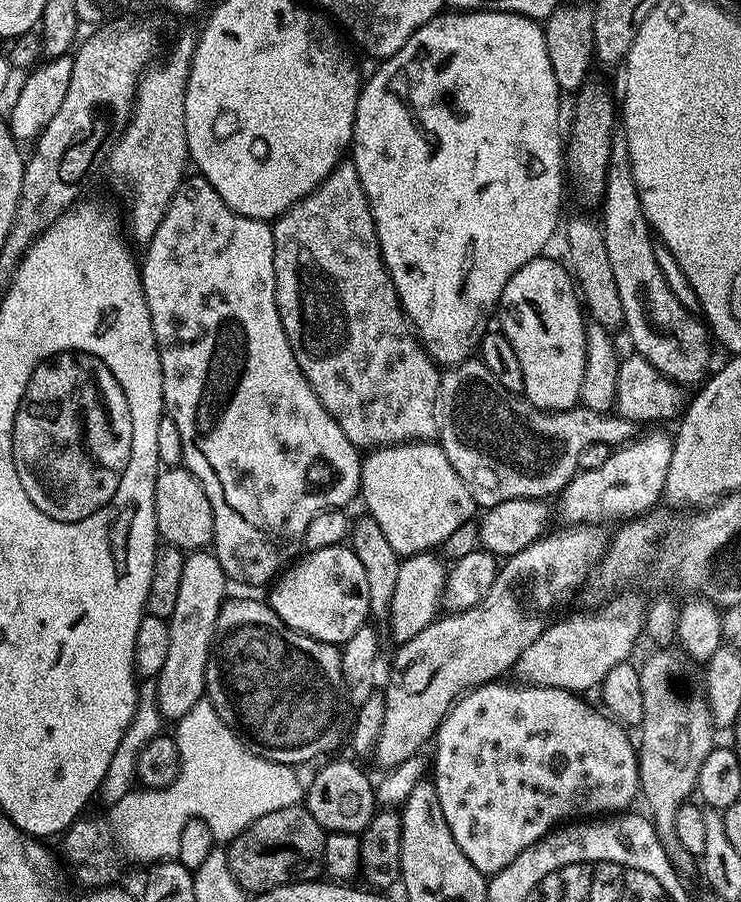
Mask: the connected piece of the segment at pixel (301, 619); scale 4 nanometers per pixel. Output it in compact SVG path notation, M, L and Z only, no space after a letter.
M347 545L301 555L271 587L268 603L292 629L318 641L343 645L369 617L369 583L355 551Z

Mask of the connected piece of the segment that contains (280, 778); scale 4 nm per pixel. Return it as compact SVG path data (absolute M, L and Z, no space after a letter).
M205 698L196 702L189 713L177 721L175 728L174 739L180 756L180 770L175 782L168 787L133 789L109 807L106 820L111 837L130 859L146 862L145 864L177 859L182 829L186 822L193 819L206 823L215 841L230 842L258 818L273 813L274 810L286 809L301 803L304 782L295 773L297 771L289 764L275 763L254 752L228 724L224 723L211 700Z

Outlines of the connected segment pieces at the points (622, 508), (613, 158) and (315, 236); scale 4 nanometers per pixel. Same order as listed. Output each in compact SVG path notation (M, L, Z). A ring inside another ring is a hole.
M648 432L639 438L609 451L606 462L598 466L598 470L577 471L575 478L564 487L564 491L559 493L560 516L564 519L565 525L574 524L600 524L612 520L615 516L620 518L635 518L643 516L657 507L656 503L661 503L664 494L664 483L666 482L666 470L670 470L670 458L672 457L672 446L674 443L671 435L664 432Z
M622 130L612 134L603 204L606 254L614 270L614 283L618 285L618 294L622 298L624 328L636 347L633 348L635 355L646 358L650 366L678 385L699 385L705 379L708 363L712 360L712 348L708 345L710 332L699 315L688 312L686 306L674 298L674 290L670 290L658 266L658 258L654 258L654 233L648 226L638 198L634 166L630 166L630 146L626 146L626 134Z
M351 162L337 164L335 170L309 196L305 196L303 200L292 205L287 212L276 217L272 224L272 237L274 238L276 305L282 326L286 330L286 338L294 350L294 358L302 374L307 378L309 386L322 402L324 409L336 419L338 426L342 426L342 434L346 434L346 438L350 438L350 442L360 450L383 448L384 445L407 444L409 441L431 441L438 432L438 401L442 372L420 343L415 331L408 323L404 309L400 306L400 299L394 290L394 282L382 258L374 218L366 194L362 190L356 165Z

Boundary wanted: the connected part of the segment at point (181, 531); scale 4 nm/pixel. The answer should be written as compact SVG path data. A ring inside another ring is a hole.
M177 466L164 468L156 477L156 489L154 490L154 514L156 515L156 530L159 539L166 544L173 544L181 550L204 550L212 543L214 534L214 514L210 510L210 498L206 498L206 490L187 468Z

